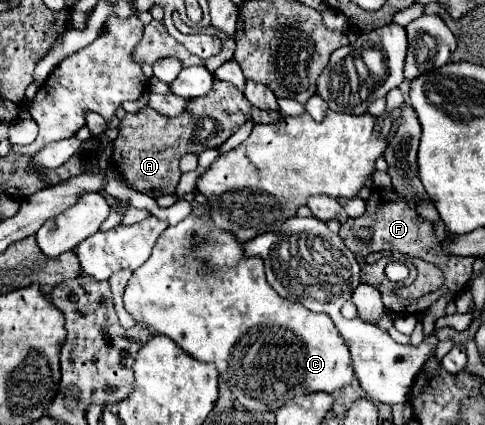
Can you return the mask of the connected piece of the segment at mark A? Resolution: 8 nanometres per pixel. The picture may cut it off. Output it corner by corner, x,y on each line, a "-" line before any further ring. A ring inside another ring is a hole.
218,80
218,86
208,92
204,98
196,98
188,108
176,116
160,116
154,108
142,108
134,114
126,114
118,126
118,138
112,142
112,168
138,192
144,192
152,198
174,194
180,180
178,162
188,152
204,152
206,148
220,146
226,142
240,124
252,118
256,124
280,120
278,112
264,112
248,104
248,100
238,92
230,82

